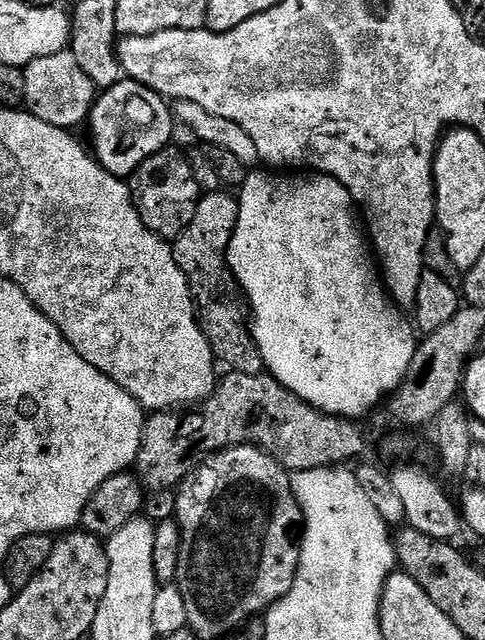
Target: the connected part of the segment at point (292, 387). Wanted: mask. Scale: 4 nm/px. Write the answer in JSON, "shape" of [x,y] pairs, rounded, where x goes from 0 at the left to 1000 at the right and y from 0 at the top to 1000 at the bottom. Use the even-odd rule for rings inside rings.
{"shape":[[[548,263],[509,270],[487,303],[493,341],[462,409],[515,470],[524,505],[513,505],[511,514],[557,589],[660,644],[746,656],[835,591],[837,573],[854,561],[858,516],[847,498],[812,477],[784,433],[718,294],[654,269],[633,270],[633,278],[588,278],[581,272]]]}

